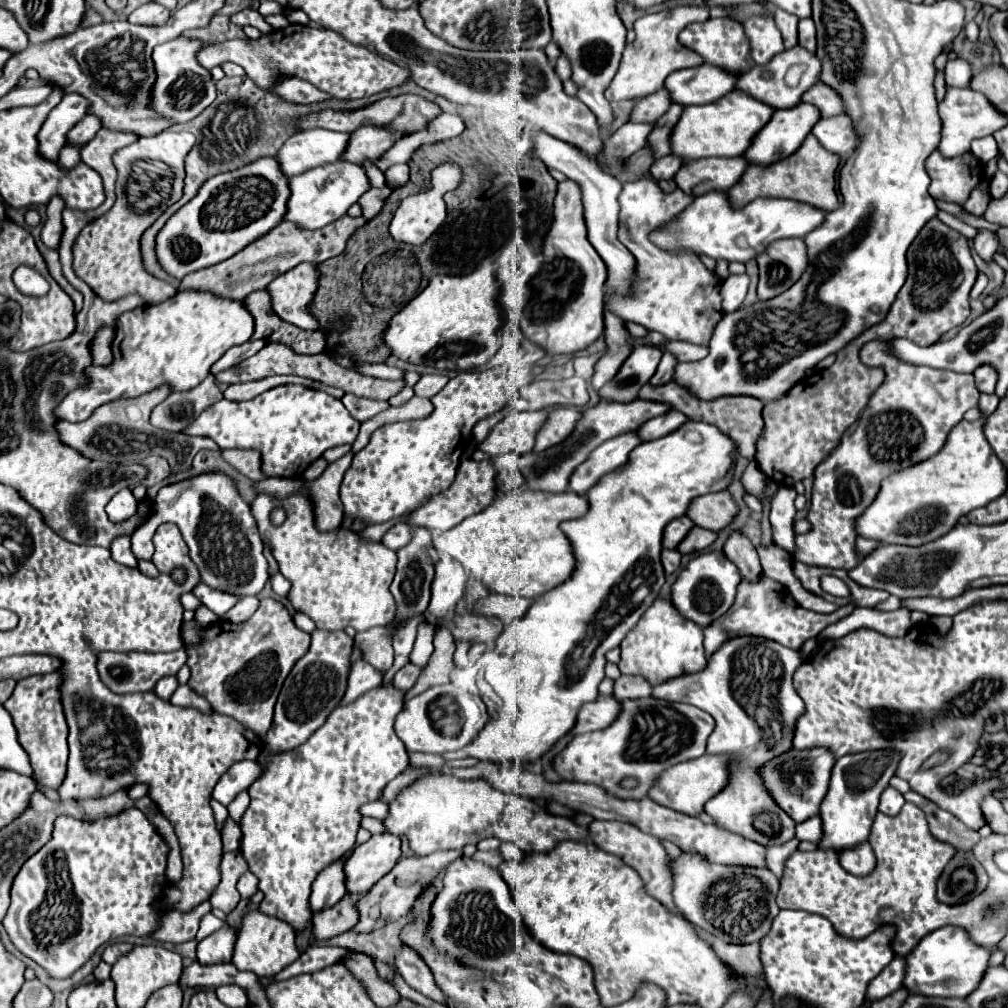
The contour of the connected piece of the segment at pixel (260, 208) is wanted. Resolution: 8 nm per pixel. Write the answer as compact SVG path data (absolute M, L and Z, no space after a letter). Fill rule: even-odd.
M259 158L239 170L217 174L159 230L155 240L157 262L169 276L181 280L189 272L231 258L283 220L287 194L287 178L279 174L275 158Z

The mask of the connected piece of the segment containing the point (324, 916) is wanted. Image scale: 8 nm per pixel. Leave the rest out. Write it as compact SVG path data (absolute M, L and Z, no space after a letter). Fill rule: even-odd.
M345 894L339 904L313 914L313 930L311 930L313 938L329 940L333 936L339 936L351 930L351 926L355 926L355 920L357 920L357 910L353 908L353 902L357 898L359 896Z

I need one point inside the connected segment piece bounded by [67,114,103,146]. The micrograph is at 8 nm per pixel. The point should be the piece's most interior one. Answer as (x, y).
(86, 128)

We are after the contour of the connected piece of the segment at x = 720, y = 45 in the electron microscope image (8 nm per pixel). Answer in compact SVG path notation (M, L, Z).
M709 18L705 22L689 24L679 34L679 42L685 48L701 54L701 58L705 62L711 62L717 68L729 70L731 74L743 74L743 72L747 72L747 70L753 68L749 38L747 38L747 34L743 30L743 24L739 24L737 20L731 20L731 18Z

